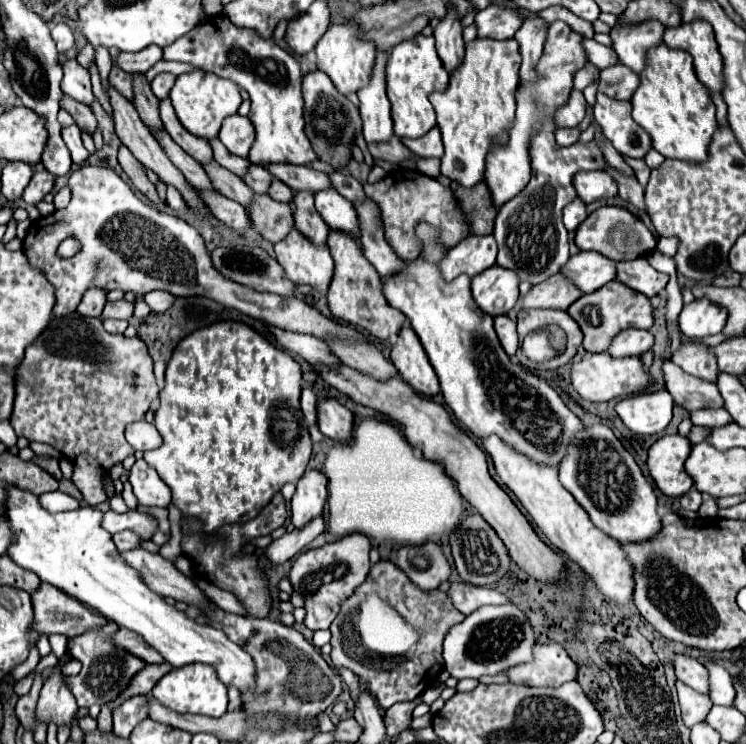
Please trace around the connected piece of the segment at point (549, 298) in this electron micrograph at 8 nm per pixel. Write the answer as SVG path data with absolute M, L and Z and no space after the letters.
M551 276L543 284L531 288L527 296L521 298L521 308L557 308L567 310L583 292L567 276Z

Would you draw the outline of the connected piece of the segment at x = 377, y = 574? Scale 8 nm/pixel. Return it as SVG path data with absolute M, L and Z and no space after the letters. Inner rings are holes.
M381 560L379 564L375 564L367 576L367 580L353 592L351 598L347 598L341 606L341 612L337 614L337 618L331 624L331 662L333 668L349 668L353 674L357 674L365 684L367 690L371 692L371 696L377 700L377 704L387 710L397 702L407 702L407 700L415 700L417 696L421 696L425 690L429 690L435 682L439 672L443 670L443 658L441 658L441 644L445 634L449 632L451 626L455 626L457 622L461 622L465 616L453 608L453 604L449 602L447 594L433 590L433 592L423 592L417 590L415 584L409 582L409 578L405 576L405 572L401 572L393 562L389 560ZM367 594L379 594L383 600L387 600L407 622L411 622L415 628L419 628L423 632L421 640L413 646L411 652L407 652L399 664L389 664L391 658L377 658L373 656L371 650L363 648L361 644L361 636L357 636L355 628L347 628L349 618L353 614L353 610L357 610L361 598L365 598Z

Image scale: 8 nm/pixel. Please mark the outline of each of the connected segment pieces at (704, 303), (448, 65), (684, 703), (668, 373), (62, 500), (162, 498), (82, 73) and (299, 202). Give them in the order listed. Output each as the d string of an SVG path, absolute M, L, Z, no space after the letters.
M693 300L683 306L679 314L679 326L685 336L705 338L711 334L719 334L725 326L727 312L725 308L713 304L711 300Z
M449 12L439 26L435 28L435 40L437 40L437 54L445 66L445 70L451 74L457 66L461 66L463 58L465 58L465 44L461 38L461 24L459 20L453 16L453 12Z
M677 682L677 692L679 692L679 706L681 706L681 718L685 722L687 728L691 728L693 724L699 724L707 718L713 702L709 700L709 696L703 696L699 692L695 692L693 688L689 688L683 682Z
M665 360L661 370L663 370L663 378L665 378L665 386L667 386L669 394L685 410L721 408L723 406L721 394L719 394L715 384L709 384L705 380L699 380L699 378L685 374L671 360Z
M59 490L55 492L47 492L43 496L39 496L41 506L45 506L47 512L67 512L67 510L77 510L79 502L75 498L71 498L69 494L63 494Z
M137 460L131 468L129 482L133 486L133 494L137 496L141 506L159 506L167 508L171 502L171 490L163 484L159 474L145 464L145 460Z
M65 60L63 62L63 80L61 80L61 90L65 94L69 94L71 98L83 102L83 104L91 104L93 102L93 92L91 92L91 80L89 80L89 72L79 66L77 60Z
M295 192L291 206L293 206L293 214L295 214L295 228L301 230L303 236L307 236L313 244L327 246L329 226L325 226L319 212L315 212L313 194Z

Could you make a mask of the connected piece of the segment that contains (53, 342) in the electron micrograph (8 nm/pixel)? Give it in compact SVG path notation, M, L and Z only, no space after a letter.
M77 312L61 318L53 316L35 344L27 346L25 358L15 370L15 406L11 426L15 428L17 436L49 444L65 454L75 468L71 478L73 484L79 488L89 506L97 506L107 500L101 478L113 464L123 462L123 458L135 452L123 436L125 426L141 420L157 396L159 386L155 382L151 356L143 340L137 336L125 338L123 334L109 334L99 318L83 318Z

